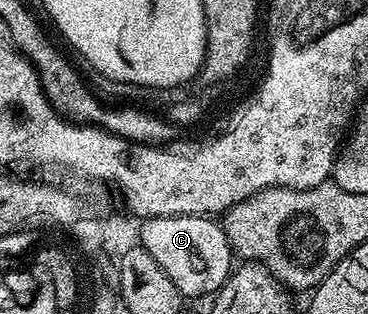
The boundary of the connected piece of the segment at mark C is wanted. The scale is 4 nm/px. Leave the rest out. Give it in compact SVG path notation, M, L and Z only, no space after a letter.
M151 216L141 223L140 247L160 264L160 270L172 278L183 297L209 297L230 279L230 243L217 219L209 216Z

